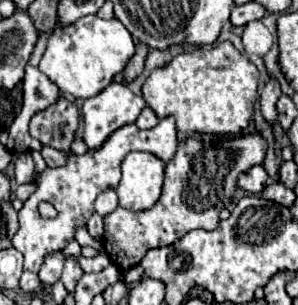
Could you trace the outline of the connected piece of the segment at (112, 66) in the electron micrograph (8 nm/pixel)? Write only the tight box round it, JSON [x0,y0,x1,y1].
[40,16,134,100]

